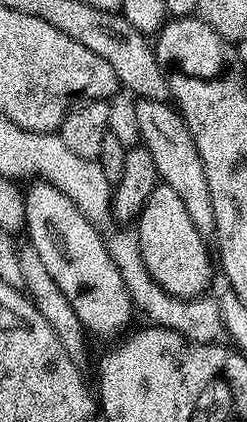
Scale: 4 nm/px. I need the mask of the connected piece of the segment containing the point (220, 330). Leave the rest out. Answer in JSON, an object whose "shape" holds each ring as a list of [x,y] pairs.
{"shape":[[[132,230],[113,231],[110,235],[106,234],[104,240],[111,253],[111,261],[115,261],[115,265],[123,277],[123,285],[127,285],[127,293],[131,297],[134,308],[140,314],[142,311],[149,318],[146,320],[152,326],[171,329],[193,343],[219,343],[226,338],[223,313],[216,298],[180,299],[178,295],[173,295],[167,289],[159,286],[151,277],[151,273],[147,273],[147,265],[143,265],[141,246]]]}

